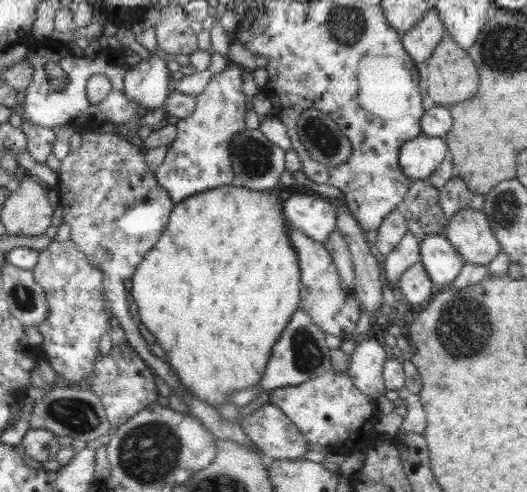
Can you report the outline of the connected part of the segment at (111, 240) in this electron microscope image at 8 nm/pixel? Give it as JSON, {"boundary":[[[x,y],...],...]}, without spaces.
{"boundary":[[[96,129],[81,130],[80,133],[80,147],[61,161],[62,165],[57,172],[57,194],[64,213],[62,220],[70,227],[72,242],[87,256],[93,267],[102,271],[108,313],[119,320],[127,342],[142,361],[172,390],[178,391],[185,398],[189,413],[200,419],[216,439],[234,441],[256,449],[238,422],[225,419],[215,407],[196,398],[181,385],[183,382],[179,381],[166,360],[157,358],[154,356],[154,348],[148,348],[148,336],[141,323],[128,312],[124,280],[131,278],[146,253],[156,244],[168,225],[175,205],[168,191],[157,183],[155,167],[148,163],[146,154],[117,133],[98,133]]]}

